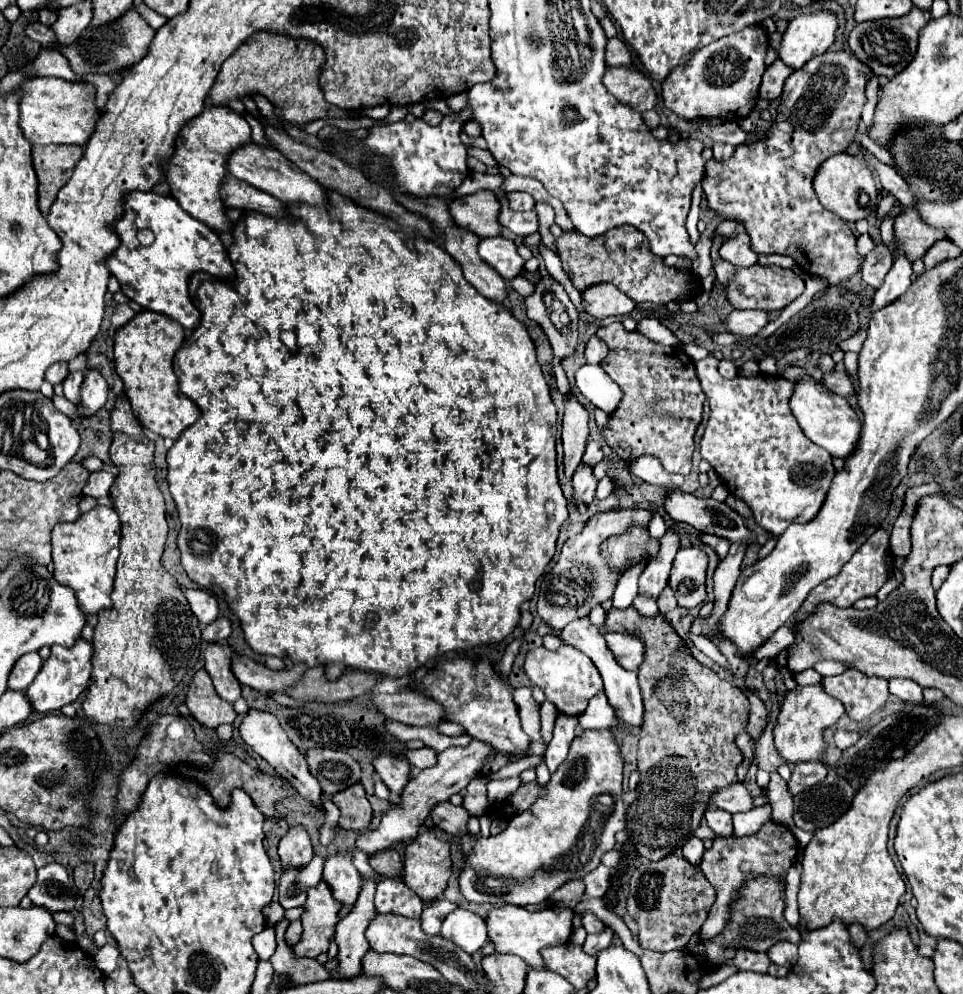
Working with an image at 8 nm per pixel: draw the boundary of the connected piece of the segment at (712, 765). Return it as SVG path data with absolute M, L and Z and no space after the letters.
M611 608L607 612L605 626L607 632L635 632L645 642L645 660L639 666L639 684L645 704L645 718L641 724L641 740L637 752L641 780L635 790L637 796L627 808L627 832L629 840L635 844L637 852L643 858L661 860L673 854L693 836L709 806L709 794L715 788L729 786L735 780L735 768L743 760L743 754L735 744L735 736L747 726L749 700L735 684L697 664L661 614L655 618L645 618L635 608Z

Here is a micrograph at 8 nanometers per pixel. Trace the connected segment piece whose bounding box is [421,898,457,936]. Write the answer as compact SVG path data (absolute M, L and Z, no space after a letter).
M437 898L431 904L423 906L423 914L421 914L421 928L423 932L427 932L427 936L437 936L443 918L453 912L457 906L445 898Z

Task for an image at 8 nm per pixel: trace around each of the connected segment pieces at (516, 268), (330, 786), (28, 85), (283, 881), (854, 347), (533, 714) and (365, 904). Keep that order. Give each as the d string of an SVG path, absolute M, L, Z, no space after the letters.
M485 238L479 256L505 280L513 280L525 272L525 260L517 254L517 244L509 238Z
M309 750L307 764L311 774L319 780L323 794L333 796L361 780L361 766L345 752L337 750Z
M31 78L23 86L19 100L19 128L33 146L45 144L79 144L83 146L93 134L99 112L93 104L95 88L87 82L67 82L61 78Z
M313 856L313 860L309 864L305 864L303 868L299 868L299 870L295 870L295 868L291 868L291 870L289 868L281 868L281 876L279 876L279 904L285 910L305 904L307 888L313 888L321 880L323 864L325 864L325 858Z
M861 330L861 332L857 332L855 336L851 336L849 340L841 342L841 344L839 344L839 348L841 348L841 350L851 350L851 352L859 352L859 350L863 348L863 342L865 342L865 338L867 338L867 332L865 332L865 330Z
M517 688L515 702L521 712L523 732L531 736L531 740L539 740L539 704L531 696L531 688Z
M365 880L361 884L359 898L351 912L337 924L335 930L335 942L339 946L339 970L345 978L355 978L361 972L361 960L369 950L369 944L365 940L367 924L377 916L377 910L373 906L375 896L375 882Z

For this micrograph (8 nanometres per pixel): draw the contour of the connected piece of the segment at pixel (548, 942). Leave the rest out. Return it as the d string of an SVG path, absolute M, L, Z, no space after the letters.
M499 906L499 908L493 908L491 912L487 912L485 924L487 924L489 940L495 944L495 952L517 954L531 968L541 970L545 966L539 956L539 950L547 948L547 946L565 944L569 940L571 928L573 928L573 916L575 916L573 910L561 908L561 906L551 906L545 910L537 910L537 912L529 912L519 906Z

